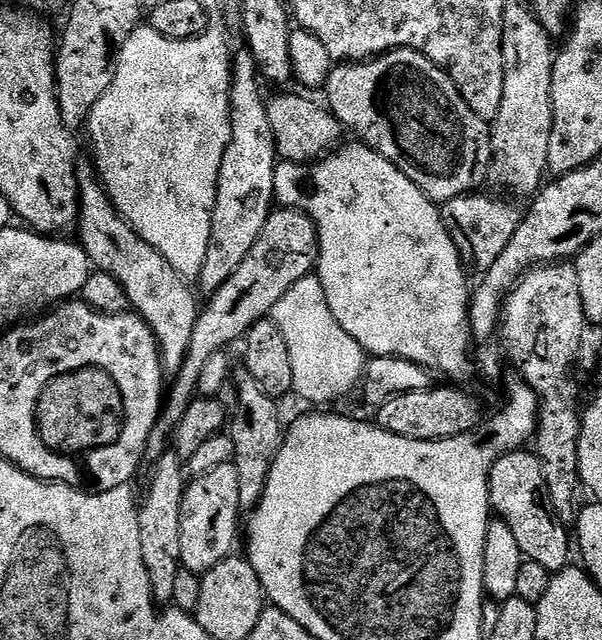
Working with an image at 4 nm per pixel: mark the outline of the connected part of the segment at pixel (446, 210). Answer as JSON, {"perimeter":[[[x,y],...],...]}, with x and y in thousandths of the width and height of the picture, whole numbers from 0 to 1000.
{"perimeter":[[[781,302],[756,308],[736,319],[731,333],[766,409],[774,414],[792,411],[794,425],[804,427],[816,420],[816,414],[822,414],[822,408],[829,408],[829,395],[836,395],[849,370],[855,370],[855,358],[862,358],[869,330],[819,305],[799,303]]]}

